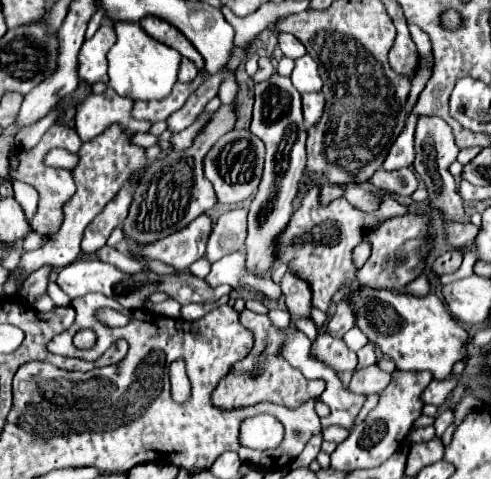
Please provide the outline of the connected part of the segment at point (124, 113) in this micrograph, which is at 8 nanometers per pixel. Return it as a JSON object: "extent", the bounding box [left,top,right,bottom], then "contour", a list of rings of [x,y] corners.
{"extent":[76,88,152,142],"contour":[[[106,88],[102,94],[94,94],[90,92],[82,104],[76,106],[76,130],[82,130],[82,142],[88,142],[90,138],[94,138],[96,134],[100,134],[106,126],[118,122],[122,124],[128,132],[150,132],[152,122],[136,122],[130,116],[130,108],[132,108],[132,100],[130,98],[120,98],[118,94],[114,94],[112,88]]]}

